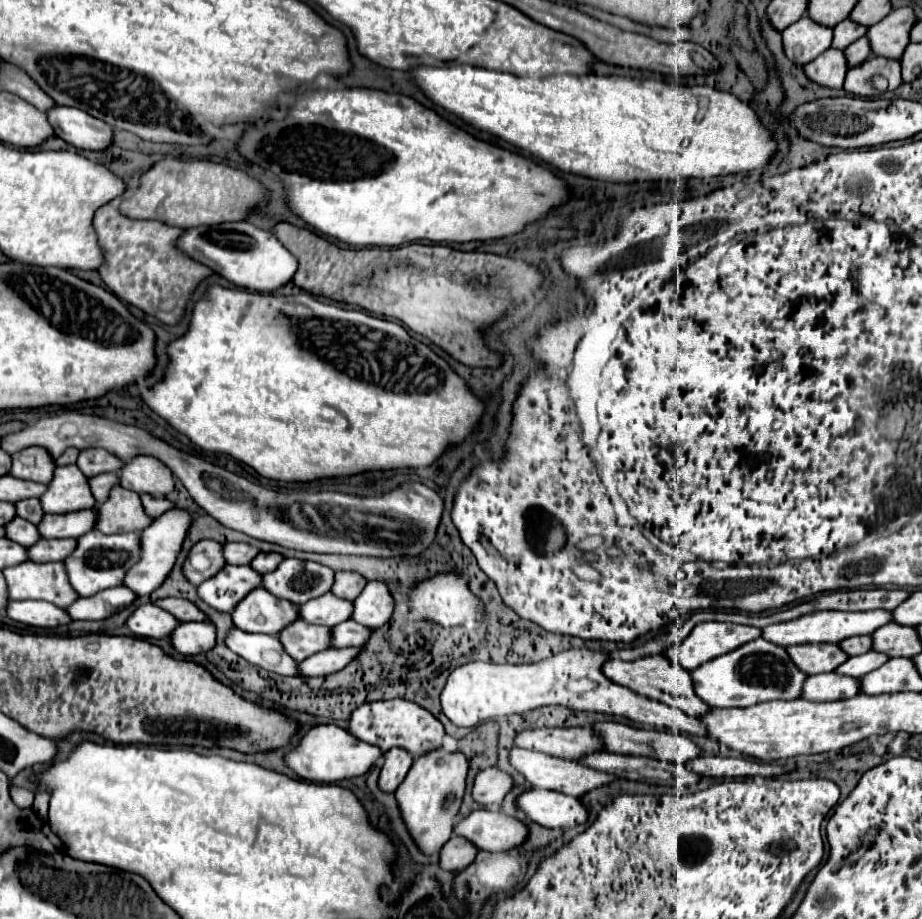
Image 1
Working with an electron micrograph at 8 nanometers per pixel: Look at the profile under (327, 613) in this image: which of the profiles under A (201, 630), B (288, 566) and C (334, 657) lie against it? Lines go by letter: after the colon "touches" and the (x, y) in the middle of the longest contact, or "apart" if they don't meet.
A: apart
B: touches (314, 598)
C: apart

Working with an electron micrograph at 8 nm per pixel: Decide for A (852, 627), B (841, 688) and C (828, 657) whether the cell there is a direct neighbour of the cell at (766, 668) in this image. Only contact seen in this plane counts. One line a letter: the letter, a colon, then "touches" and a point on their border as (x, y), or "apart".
A: touches (774, 643)
B: touches (803, 685)
C: touches (795, 663)

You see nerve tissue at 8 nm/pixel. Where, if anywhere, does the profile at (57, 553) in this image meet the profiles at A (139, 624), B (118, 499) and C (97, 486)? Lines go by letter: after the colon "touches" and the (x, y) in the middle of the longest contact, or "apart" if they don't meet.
A: apart
B: apart
C: apart

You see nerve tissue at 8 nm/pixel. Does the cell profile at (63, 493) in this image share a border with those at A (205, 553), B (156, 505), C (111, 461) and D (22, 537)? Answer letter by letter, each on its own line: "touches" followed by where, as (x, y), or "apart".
A: apart
B: apart
C: touches (81, 471)
D: apart

